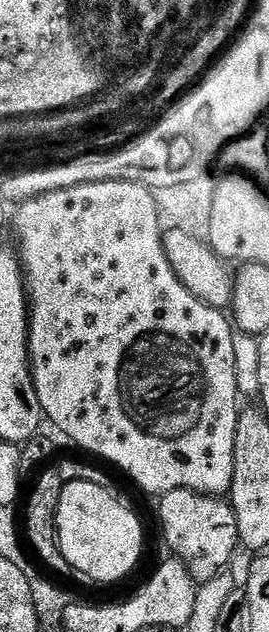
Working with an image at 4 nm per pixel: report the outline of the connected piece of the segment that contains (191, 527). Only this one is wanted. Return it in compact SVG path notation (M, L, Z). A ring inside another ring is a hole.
M171 490L160 497L157 508L157 516L161 519L161 528L165 531L165 544L170 548L172 555L185 565L191 578L198 584L203 585L211 582L211 578L222 575L225 568L233 560L233 555L239 552L237 539L237 519L232 503L225 498L203 496L191 490Z

